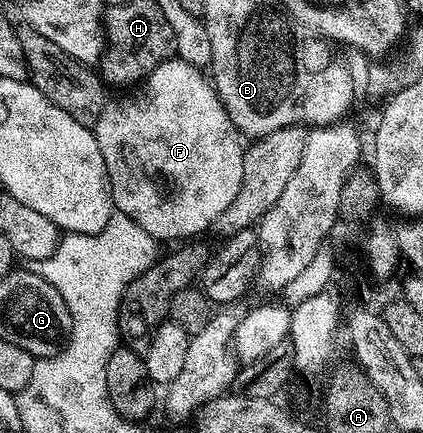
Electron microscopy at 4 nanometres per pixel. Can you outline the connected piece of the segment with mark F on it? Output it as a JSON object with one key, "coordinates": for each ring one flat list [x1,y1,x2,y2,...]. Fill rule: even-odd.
{"coordinates":[[177,59,161,61,146,78,144,88,146,90,136,94,135,97,122,97,119,101,107,100,100,119,92,126,94,138,100,147,100,155,104,155,104,167,110,180,110,199,113,208,119,213,128,215,137,225,144,227,144,231,148,231,150,237,159,242,174,240,177,242,179,239,197,238,205,229,209,230,213,226,214,220,224,211,224,207,228,207,228,203,232,203,232,199,236,199,236,191,240,191,240,183,244,179,244,163,242,162,244,145,238,142,239,134,236,132,234,124,231,123,226,108,222,106,222,100,218,98,213,84,208,80,207,74,195,68,194,65]]}

